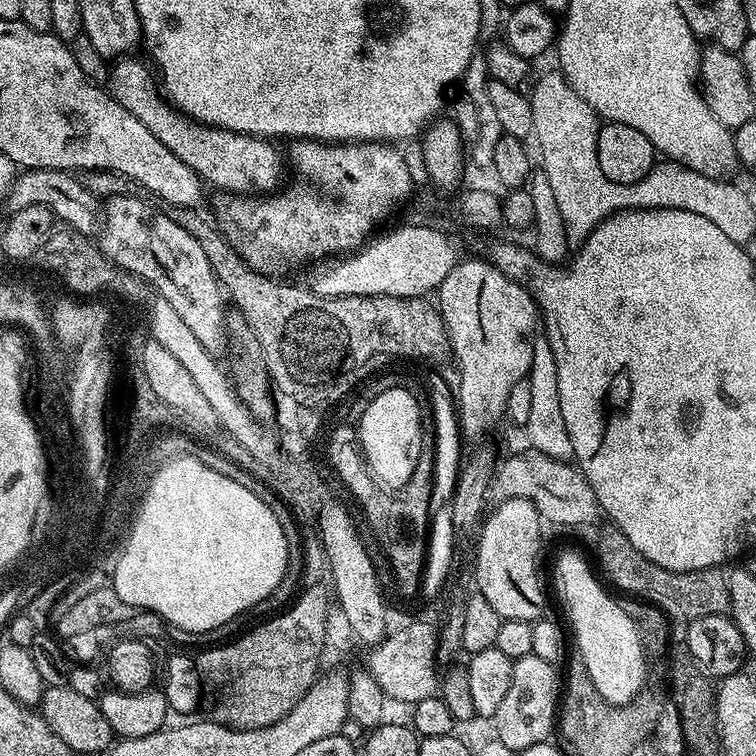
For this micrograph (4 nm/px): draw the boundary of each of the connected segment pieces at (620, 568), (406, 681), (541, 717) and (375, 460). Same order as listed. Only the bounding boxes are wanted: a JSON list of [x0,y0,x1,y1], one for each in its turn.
[[596,526,729,622],[366,624,438,706],[494,656,562,754],[361,386,423,490]]

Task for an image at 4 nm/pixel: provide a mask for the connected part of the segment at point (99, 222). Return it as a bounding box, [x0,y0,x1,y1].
[6,168,105,237]

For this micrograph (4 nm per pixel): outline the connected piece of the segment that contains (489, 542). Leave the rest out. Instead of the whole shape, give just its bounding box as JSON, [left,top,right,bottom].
[475,498,544,620]

